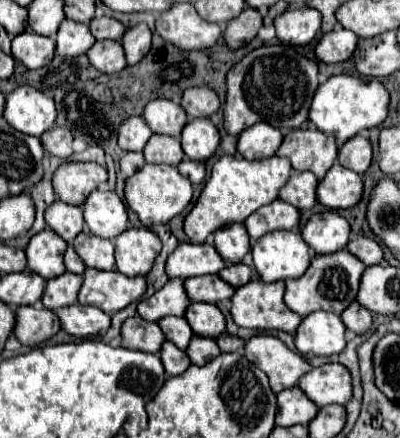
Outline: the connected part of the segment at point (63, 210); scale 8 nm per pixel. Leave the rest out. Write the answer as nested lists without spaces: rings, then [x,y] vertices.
[[[61,199],[53,201],[53,203],[47,207],[47,211],[45,211],[45,223],[47,223],[61,239],[65,239],[65,241],[75,239],[75,237],[83,231],[83,227],[85,227],[81,207],[63,203]]]

